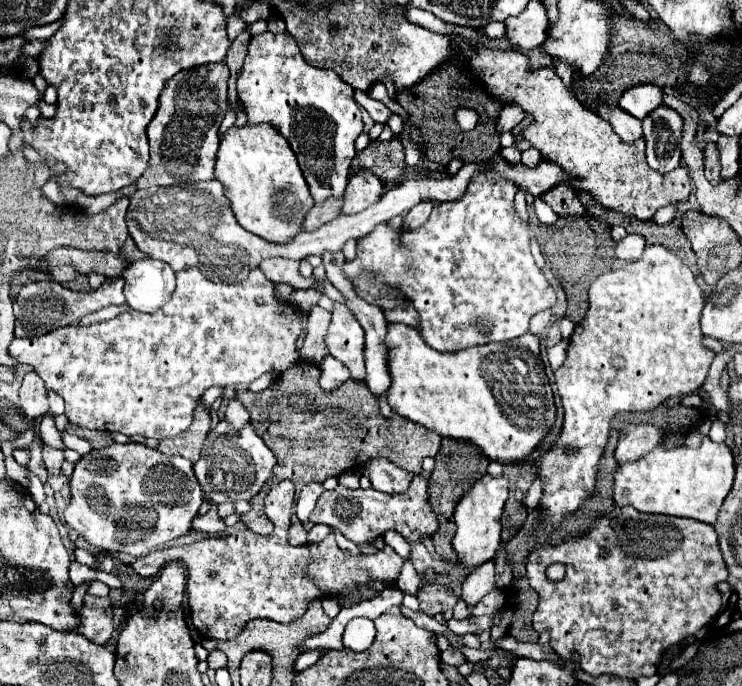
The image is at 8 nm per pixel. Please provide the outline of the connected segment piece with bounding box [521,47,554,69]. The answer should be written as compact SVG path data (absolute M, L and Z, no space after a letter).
M536 47L536 49L529 51L521 50L521 53L529 58L532 69L538 69L538 67L546 67L546 65L552 65L552 63L554 63L554 61L552 61L552 57L544 55L544 49L542 49L542 47Z

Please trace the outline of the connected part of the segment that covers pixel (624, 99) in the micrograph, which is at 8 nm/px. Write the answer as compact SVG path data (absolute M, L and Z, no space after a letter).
M636 85L636 87L630 87L628 91L624 91L624 95L620 97L618 105L632 113L634 117L638 119L644 119L648 113L652 113L658 105L662 105L662 99L664 99L664 91L662 87L656 87L656 85Z

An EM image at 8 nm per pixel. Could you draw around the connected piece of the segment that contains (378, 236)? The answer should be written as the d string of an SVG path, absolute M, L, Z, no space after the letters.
M478 173L460 201L438 203L430 219L420 229L394 231L382 223L372 233L358 239L358 255L354 261L346 261L344 273L354 279L362 269L366 269L376 273L378 281L400 287L420 313L420 335L436 351L450 353L494 341L508 343L528 331L532 315L554 307L557 287L566 293L546 263L538 235L530 235L530 229L522 225L516 213L516 191L518 187L508 179L494 173Z

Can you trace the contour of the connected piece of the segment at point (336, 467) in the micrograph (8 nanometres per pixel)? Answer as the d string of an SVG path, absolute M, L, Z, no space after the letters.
M296 363L292 365L292 369L284 371L284 375L280 375L266 391L260 391L260 393L248 391L248 389L236 391L236 399L246 407L246 411L252 417L252 427L256 429L256 433L264 439L264 443L272 449L272 453L278 459L274 477L270 477L266 487L256 495L256 499L260 501L282 479L292 479L296 483L296 491L300 491L310 481L322 483L328 477L338 477L346 469L364 465L372 457L386 457L398 467L418 475L422 471L422 461L426 457L434 457L442 441L434 431L428 431L426 427L412 423L410 419L400 419L394 413L392 417L380 415L378 399L368 391L368 387L364 387L362 381L348 379L334 391L324 391L320 387L320 367L314 363L306 363L306 365Z

